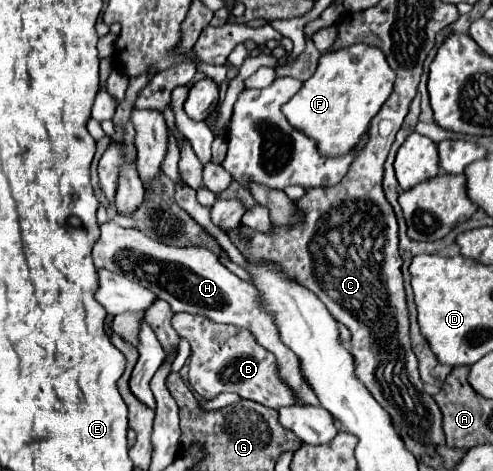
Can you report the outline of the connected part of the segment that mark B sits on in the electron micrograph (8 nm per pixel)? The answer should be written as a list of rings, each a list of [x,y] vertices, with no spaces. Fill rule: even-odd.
[[[175,313],[173,315],[175,331],[189,341],[191,357],[189,357],[189,383],[195,393],[203,399],[213,399],[219,393],[233,391],[243,399],[257,401],[261,405],[281,409],[295,405],[295,397],[291,389],[277,375],[275,355],[257,343],[253,333],[247,329],[239,329],[233,325],[219,325],[201,315],[191,313]]]

